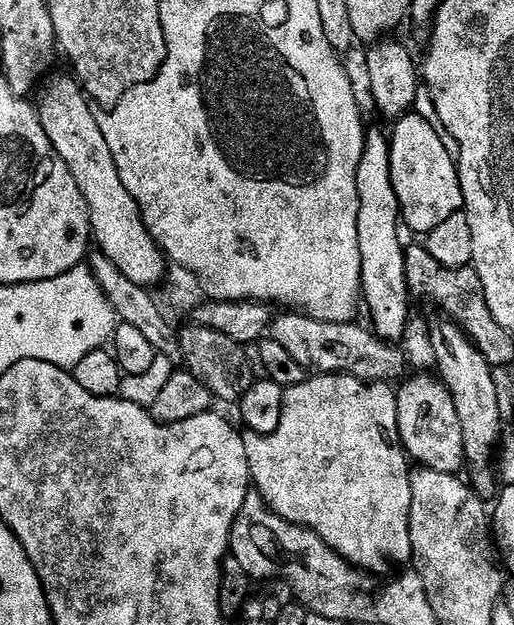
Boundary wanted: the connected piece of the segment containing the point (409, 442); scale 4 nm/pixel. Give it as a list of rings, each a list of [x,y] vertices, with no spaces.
[[[437,376],[412,377],[403,380],[396,389],[398,434],[402,440],[402,448],[406,450],[409,460],[421,468],[461,474],[466,465],[464,435],[450,390]]]

